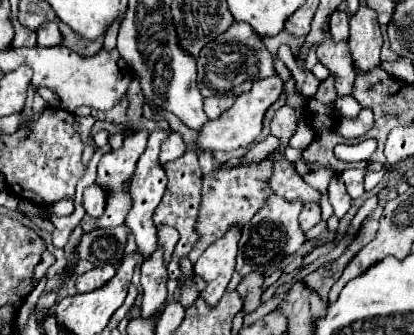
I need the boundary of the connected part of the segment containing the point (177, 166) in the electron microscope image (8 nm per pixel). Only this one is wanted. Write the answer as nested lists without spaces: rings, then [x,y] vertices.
[[[186,150],[180,160],[166,164],[164,172],[166,172],[168,184],[166,184],[166,192],[164,192],[158,208],[154,210],[154,222],[156,224],[170,224],[180,232],[178,246],[172,254],[172,262],[168,264],[168,276],[178,278],[180,276],[178,260],[186,258],[186,254],[190,252],[190,246],[198,240],[198,236],[194,234],[194,218],[198,216],[198,206],[200,206],[200,198],[202,198],[202,194],[200,194],[202,192],[202,172],[200,172],[200,166],[198,166],[196,150]]]

